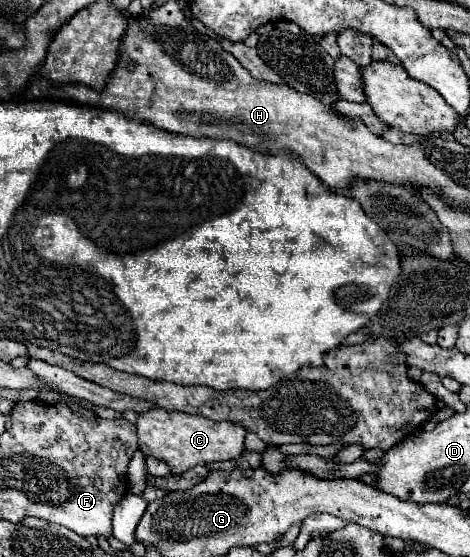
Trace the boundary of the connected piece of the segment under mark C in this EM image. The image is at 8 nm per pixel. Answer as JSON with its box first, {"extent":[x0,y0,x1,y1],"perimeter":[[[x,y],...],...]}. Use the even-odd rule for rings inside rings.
{"extent":[136,409,246,475],"perimeter":[[[152,409],[148,411],[148,415],[140,413],[136,429],[142,453],[168,463],[172,473],[176,475],[182,475],[194,465],[236,459],[244,451],[244,437],[246,437],[246,429],[240,423],[230,423],[230,421],[216,423],[202,415],[196,417],[182,411],[166,411],[166,409]]]}

